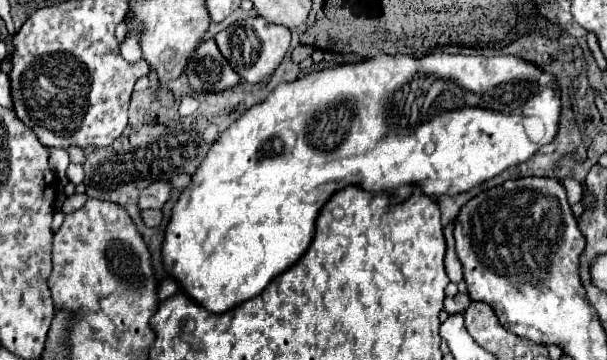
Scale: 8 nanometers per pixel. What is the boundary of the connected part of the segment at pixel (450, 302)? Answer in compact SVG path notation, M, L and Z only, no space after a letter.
M458 293L456 297L446 297L446 299L444 299L444 311L446 311L448 315L464 313L468 305L470 305L468 293Z

